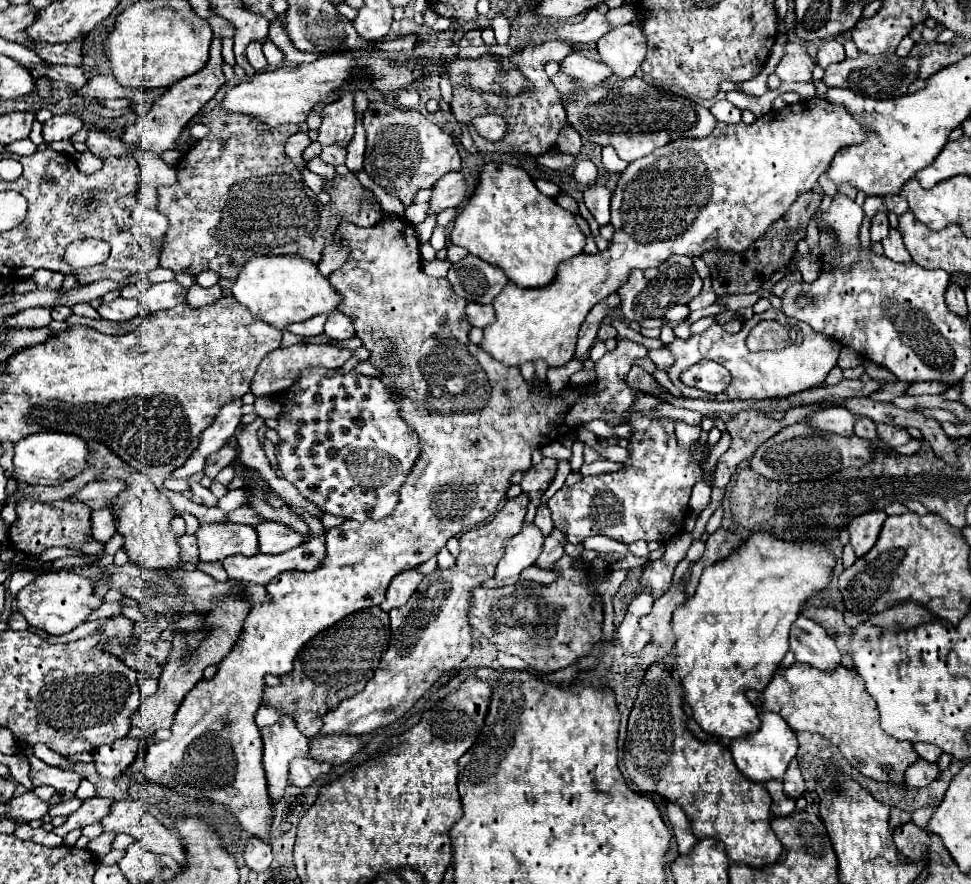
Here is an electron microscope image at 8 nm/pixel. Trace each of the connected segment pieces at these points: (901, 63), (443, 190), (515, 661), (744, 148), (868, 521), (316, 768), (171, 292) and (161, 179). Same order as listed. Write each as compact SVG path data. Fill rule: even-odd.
M860 54L858 58L846 58L840 64L832 64L826 68L824 74L824 84L834 86L834 88L850 88L852 92L860 96L870 96L870 98L896 98L906 94L908 86L916 80L920 60L904 56L898 58L896 54L882 54L882 56L870 56L870 54Z
M450 172L436 182L430 198L430 214L440 214L446 208L458 208L464 198L464 178L460 172Z
M499 652L498 661L500 665L506 669L513 669L518 671L527 670L526 663L517 656Z
M812 98L812 100L806 100L804 104L792 104L792 106L786 106L784 110L770 110L768 114L764 114L762 118L758 118L754 124L746 126L744 122L740 124L724 124L724 122L718 122L712 130L712 134L708 138L684 138L684 140L676 140L676 142L668 142L668 146L662 146L660 150L636 160L636 162L630 162L628 168L622 172L620 180L618 180L618 186L614 190L614 196L612 196L612 220L610 224L614 226L614 238L610 240L610 246L604 250L604 252L598 252L598 254L578 254L570 260L564 260L562 264L558 264L558 270L556 270L556 276L554 280L548 284L548 286L542 286L542 288L520 288L516 286L514 282L508 282L504 286L504 290L496 296L494 300L494 310L496 310L496 322L486 326L484 328L484 340L482 340L482 348L492 354L498 362L502 362L504 366L522 366L524 362L534 362L538 358L544 358L548 362L548 366L562 366L566 362L570 362L574 358L574 352L576 352L576 340L578 340L578 330L586 318L586 314L590 312L590 308L594 304L598 304L602 298L606 298L608 294L616 292L618 286L624 286L624 282L628 280L628 274L632 270L648 270L652 266L660 266L660 262L664 262L668 256L672 254L684 254L684 256L702 256L704 252L708 250L732 250L732 252L744 252L748 250L748 246L758 240L760 236L764 236L764 232L780 218L784 216L784 212L792 206L792 202L796 202L796 198L802 194L802 192L808 192L812 190L812 186L816 184L818 176L822 172L828 170L834 154L844 148L844 146L852 146L852 144L860 144L862 140L866 138L860 122L850 116L842 106L834 106L830 104L828 100L820 100L820 98Z
M870 512L870 514L860 514L860 518L852 518L848 524L850 530L850 544L856 550L856 556L864 556L874 544L880 534L880 528L886 520L886 512Z
M296 758L296 760L290 764L288 782L290 782L292 786L306 788L306 786L310 786L318 776L328 774L330 770L332 770L332 766L326 764L326 762L316 762L316 760L312 760L312 758Z
M162 282L162 284L152 284L144 296L142 296L142 304L150 310L150 312L158 312L158 310L166 310L166 308L174 308L178 304L186 302L186 288L180 286L178 282Z
M136 150L136 158L142 164L142 176L148 186L162 188L176 184L176 170L170 164L166 164L158 154L148 150Z

